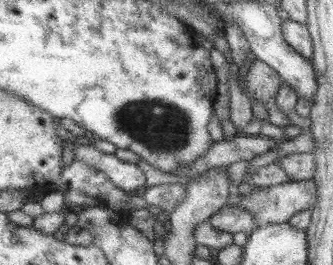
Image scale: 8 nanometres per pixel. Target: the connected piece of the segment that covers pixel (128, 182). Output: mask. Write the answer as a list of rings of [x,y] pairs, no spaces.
[[[84,140],[76,143],[76,154],[76,160],[98,167],[116,187],[124,191],[136,191],[146,186],[147,179],[137,164],[121,161],[114,154],[108,155]]]

